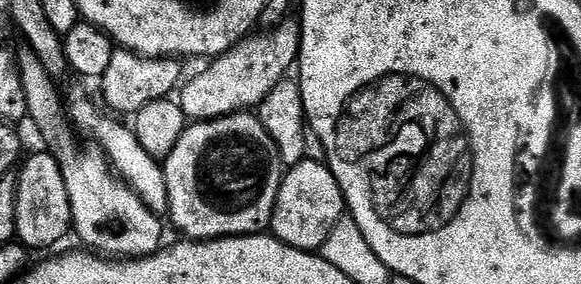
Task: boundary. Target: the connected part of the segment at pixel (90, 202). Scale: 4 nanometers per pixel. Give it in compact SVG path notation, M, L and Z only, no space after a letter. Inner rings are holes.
M23 50L18 53L19 65L23 74L23 85L27 102L27 115L30 123L35 123L39 136L44 140L46 151L51 153L57 163L61 166L61 178L65 178L65 190L69 194L69 206L71 207L71 223L74 235L79 235L88 244L90 251L95 254L102 254L107 258L144 258L154 256L156 252L164 247L163 224L158 215L152 212L137 193L128 186L127 181L120 178L113 171L107 153L98 146L91 148L79 148L75 141L76 129L69 119L68 109L65 107L65 100L59 97L59 88L54 84L52 73L48 72L45 65L35 57L30 50Z

